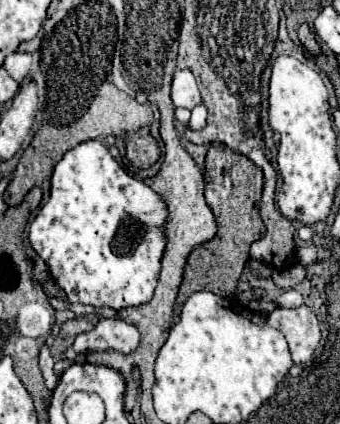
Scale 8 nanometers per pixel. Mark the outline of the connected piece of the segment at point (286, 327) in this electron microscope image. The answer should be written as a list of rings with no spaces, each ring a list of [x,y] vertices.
[[[277,308],[267,316],[267,324],[285,334],[295,364],[311,360],[311,354],[319,344],[321,330],[317,316],[309,308]]]

